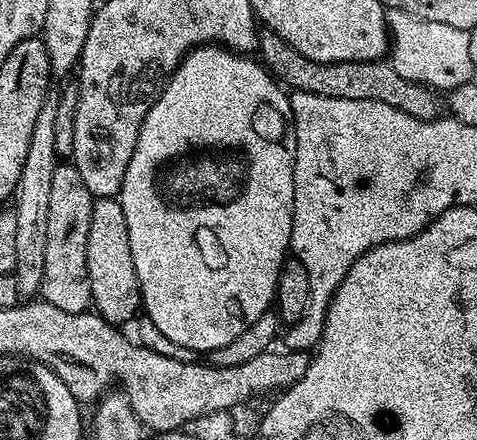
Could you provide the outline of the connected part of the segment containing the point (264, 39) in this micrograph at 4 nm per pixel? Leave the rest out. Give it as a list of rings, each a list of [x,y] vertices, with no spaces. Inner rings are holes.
[[[264,29],[257,36],[257,50],[261,62],[269,70],[269,72],[287,88],[306,91],[310,93],[318,93],[320,96],[338,97],[342,100],[376,100],[382,101],[395,108],[402,109],[404,113],[410,116],[418,117],[420,120],[432,120],[439,118],[444,110],[443,98],[435,88],[431,88],[422,83],[406,81],[406,79],[398,75],[398,71],[392,67],[391,62],[387,60],[370,61],[342,61],[342,62],[318,62],[310,61],[309,58],[302,56],[288,42],[282,41],[280,37],[273,31]]]

